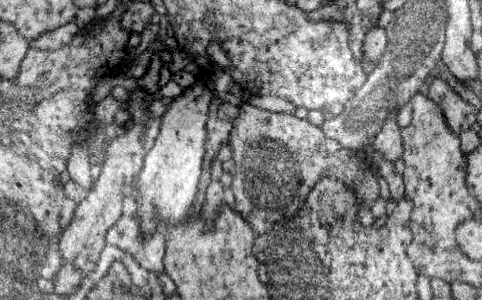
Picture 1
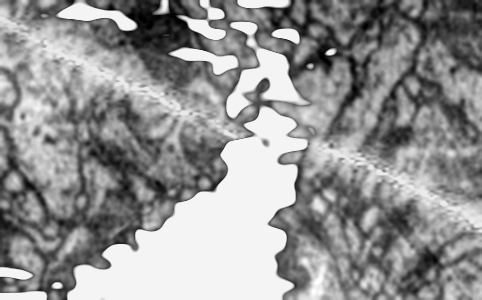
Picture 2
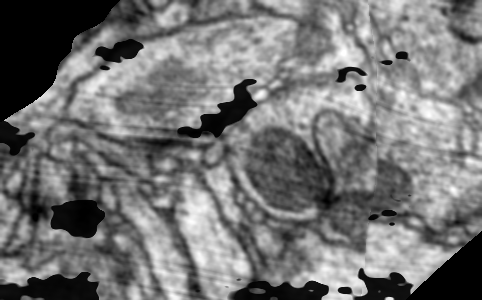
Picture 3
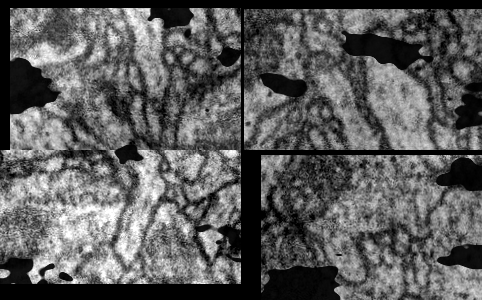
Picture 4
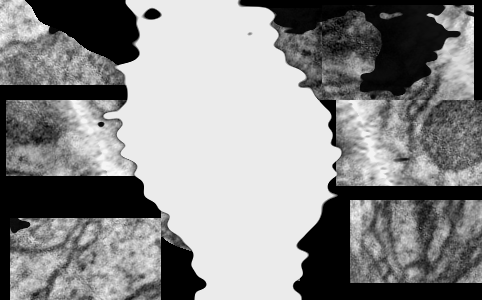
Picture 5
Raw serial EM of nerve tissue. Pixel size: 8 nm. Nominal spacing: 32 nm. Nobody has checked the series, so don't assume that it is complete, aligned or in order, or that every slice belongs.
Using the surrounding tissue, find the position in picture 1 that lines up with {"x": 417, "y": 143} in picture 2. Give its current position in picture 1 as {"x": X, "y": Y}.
{"x": 58, "y": 134}

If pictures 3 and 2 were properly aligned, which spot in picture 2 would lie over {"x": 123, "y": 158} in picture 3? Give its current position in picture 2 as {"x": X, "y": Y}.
{"x": 338, "y": 237}

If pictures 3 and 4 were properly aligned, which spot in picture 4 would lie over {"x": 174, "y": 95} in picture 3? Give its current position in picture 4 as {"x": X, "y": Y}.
{"x": 0, "y": 233}

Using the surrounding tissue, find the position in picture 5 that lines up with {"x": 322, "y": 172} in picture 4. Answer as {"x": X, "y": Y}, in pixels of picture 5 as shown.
{"x": 29, "y": 77}

